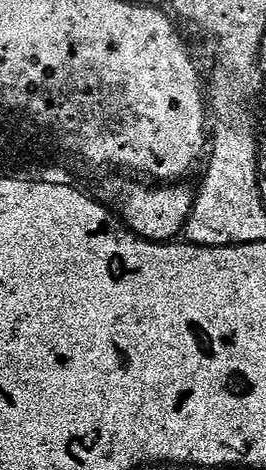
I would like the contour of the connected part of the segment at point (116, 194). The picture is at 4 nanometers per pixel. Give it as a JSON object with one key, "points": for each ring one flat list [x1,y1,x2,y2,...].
{"points":[[128,178,132,180,108,180,104,184,103,203,111,206,116,215,123,220,129,232,136,236,141,236,144,240,153,240,155,244,163,244,172,242,183,233,184,223,188,221,188,215,192,213,192,205,194,203,194,192,190,187,180,188,184,186,152,186,156,188,147,188,147,183,141,182,136,178]]}

